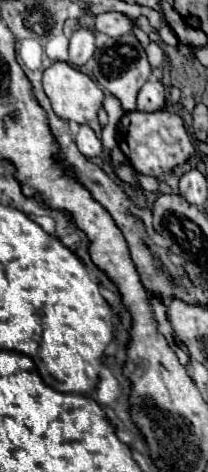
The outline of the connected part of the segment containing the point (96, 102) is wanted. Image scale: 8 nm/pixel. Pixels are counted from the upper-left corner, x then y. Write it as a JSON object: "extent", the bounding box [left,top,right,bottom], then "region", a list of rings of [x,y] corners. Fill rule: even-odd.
{"extent":[43,62,105,136],"region":[[[55,62],[43,74],[43,90],[45,90],[47,98],[51,100],[53,112],[59,118],[63,118],[67,122],[75,122],[77,126],[87,124],[89,128],[93,128],[93,132],[97,136],[101,136],[101,126],[99,126],[99,120],[97,120],[97,112],[103,108],[105,94],[87,74],[79,72],[77,68],[73,68],[67,62]]]}

